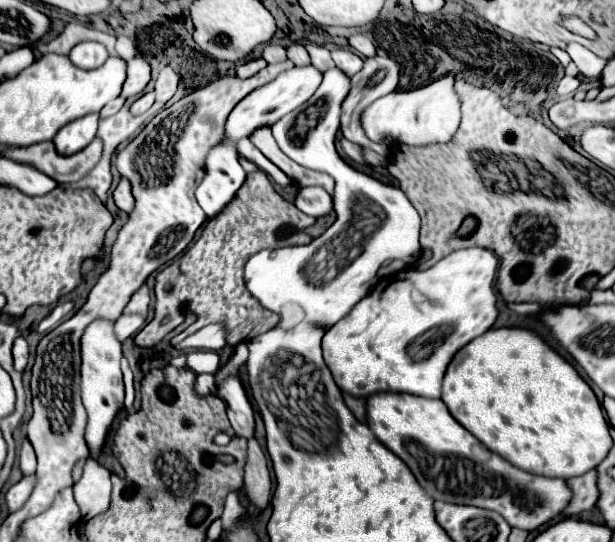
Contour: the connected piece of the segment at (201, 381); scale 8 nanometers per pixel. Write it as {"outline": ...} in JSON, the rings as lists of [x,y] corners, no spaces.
{"outline":[[[197,374],[195,391],[198,395],[210,395],[216,392],[216,384],[212,374]]]}

